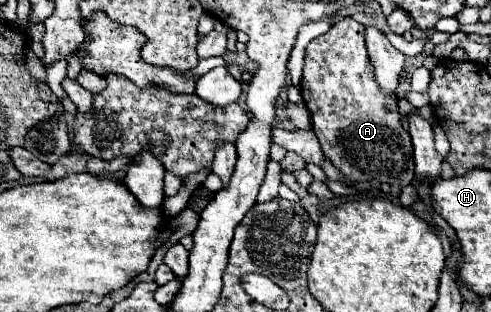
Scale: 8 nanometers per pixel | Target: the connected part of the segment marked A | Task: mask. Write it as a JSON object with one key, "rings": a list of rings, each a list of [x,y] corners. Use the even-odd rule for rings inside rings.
{"rings":[[[350,17],[340,19],[326,35],[312,39],[306,47],[304,57],[304,77],[302,77],[302,97],[310,111],[312,129],[322,145],[324,155],[352,181],[380,181],[396,187],[406,187],[414,181],[414,157],[412,141],[406,129],[402,129],[398,99],[388,97],[376,85],[372,65],[368,61],[366,43],[364,43],[364,25],[356,23]]]}

